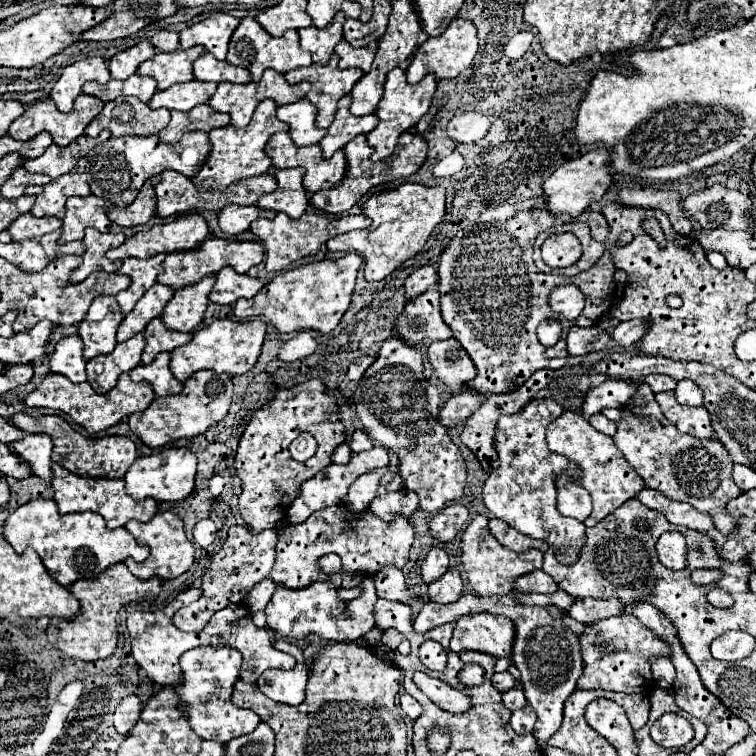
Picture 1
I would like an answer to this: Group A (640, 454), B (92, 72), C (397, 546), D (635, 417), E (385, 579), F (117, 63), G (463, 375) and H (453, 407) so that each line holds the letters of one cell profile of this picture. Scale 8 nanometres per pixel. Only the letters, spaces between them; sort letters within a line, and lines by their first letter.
A D
B
C
E
F
G
H

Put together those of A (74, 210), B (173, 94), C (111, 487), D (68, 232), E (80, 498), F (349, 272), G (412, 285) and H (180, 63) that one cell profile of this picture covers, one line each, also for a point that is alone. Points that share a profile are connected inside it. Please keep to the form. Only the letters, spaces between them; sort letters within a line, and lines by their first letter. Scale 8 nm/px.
A D
B
C E
F
G
H

